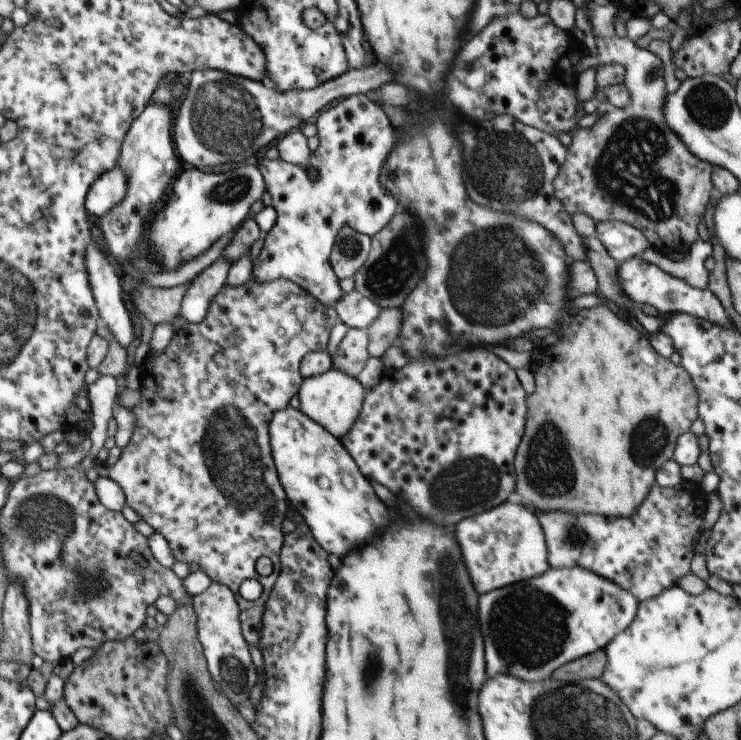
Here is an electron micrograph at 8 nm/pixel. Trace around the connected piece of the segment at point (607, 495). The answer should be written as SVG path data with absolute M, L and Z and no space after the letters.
M608 304L596 306L592 310L580 310L574 322L562 332L562 340L556 346L552 346L552 368L544 364L536 370L536 374L533 372L536 376L536 390L534 394L527 396L526 434L523 434L522 444L519 444L515 456L515 470L518 474L515 491L520 494L522 504L530 509L530 512L547 513L566 510L575 515L602 514L606 518L622 517L623 519L632 517L641 506L642 500L649 495L650 489L656 484L656 473L665 462L673 460L678 437L690 431L694 420L699 418L697 411L699 394L690 373L682 365L673 364L669 358L660 356L650 344L648 337L626 324L629 324L629 321L618 318L618 314L608 307Z

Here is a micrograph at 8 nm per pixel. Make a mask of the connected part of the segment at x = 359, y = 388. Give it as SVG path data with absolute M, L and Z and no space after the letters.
M336 366L321 375L305 378L299 386L300 410L314 422L324 427L332 436L342 439L349 434L350 429L361 415L365 388L356 378L339 371Z

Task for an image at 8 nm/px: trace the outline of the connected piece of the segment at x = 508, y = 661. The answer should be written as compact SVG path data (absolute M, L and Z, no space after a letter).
M550 567L543 575L520 581L501 589L482 594L480 604L480 630L486 646L485 665L488 678L509 674L525 681L550 679L553 672L565 664L588 656L624 632L636 618L639 600L626 589L583 569L555 569Z

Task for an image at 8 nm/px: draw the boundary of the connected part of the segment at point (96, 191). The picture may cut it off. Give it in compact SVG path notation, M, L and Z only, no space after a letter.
M118 166L102 173L86 195L85 209L97 219L112 211L126 196L127 176Z

